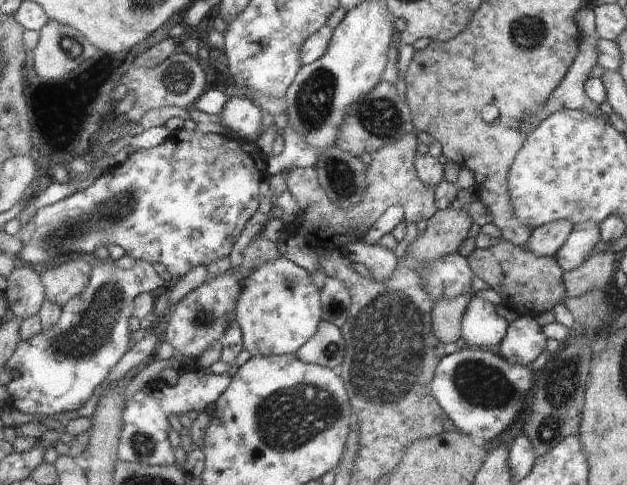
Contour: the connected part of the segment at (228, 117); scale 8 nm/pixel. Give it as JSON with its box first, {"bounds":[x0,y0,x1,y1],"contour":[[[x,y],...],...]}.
{"bounds":[220,95,266,142],"contour":[[[244,95],[231,98],[220,117],[224,127],[236,131],[240,138],[254,142],[264,129],[266,113],[252,97]]]}

